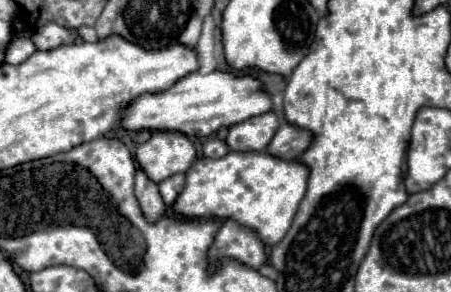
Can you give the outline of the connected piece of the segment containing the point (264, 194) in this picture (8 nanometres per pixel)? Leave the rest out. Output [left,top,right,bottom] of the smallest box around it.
[173,152,309,246]

